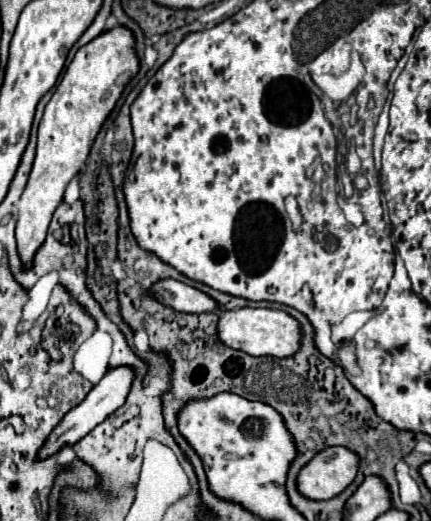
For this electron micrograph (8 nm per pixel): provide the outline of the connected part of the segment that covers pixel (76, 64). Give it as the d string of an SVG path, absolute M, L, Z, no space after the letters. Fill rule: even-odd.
M114 26L84 44L68 64L56 92L44 108L38 126L38 146L34 166L20 198L16 224L18 254L24 264L30 264L34 252L46 238L46 230L56 206L62 202L68 182L82 170L90 148L104 120L114 110L124 86L136 76L140 60L136 56L134 34L126 26Z

